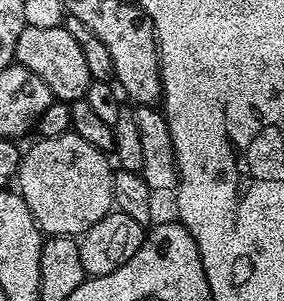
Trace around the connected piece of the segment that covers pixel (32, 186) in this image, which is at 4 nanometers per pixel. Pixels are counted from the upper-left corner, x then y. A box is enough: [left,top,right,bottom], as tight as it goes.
[17,131,114,238]

